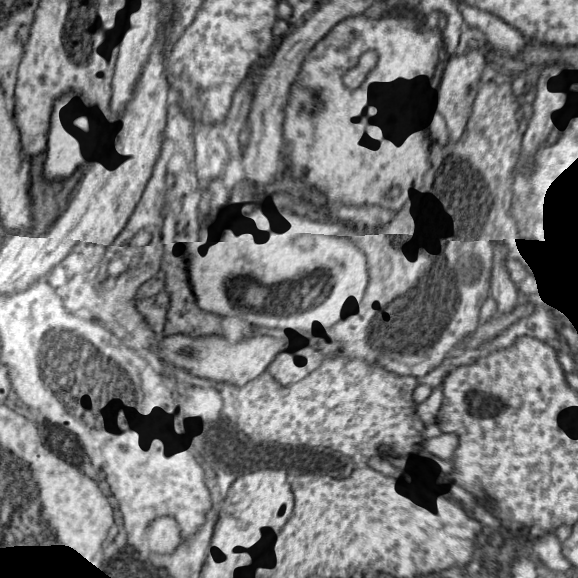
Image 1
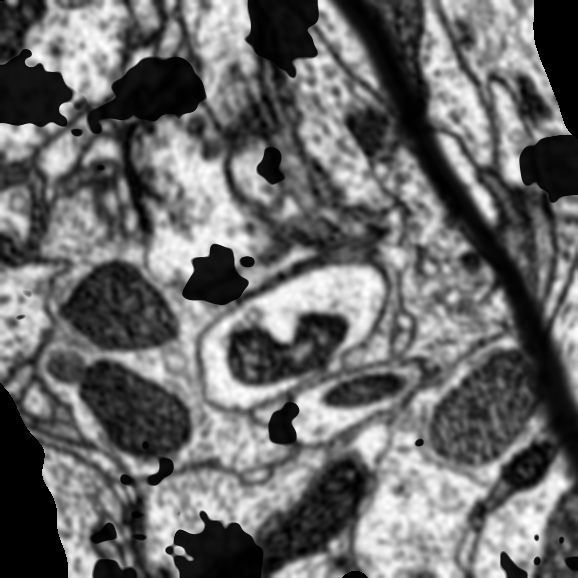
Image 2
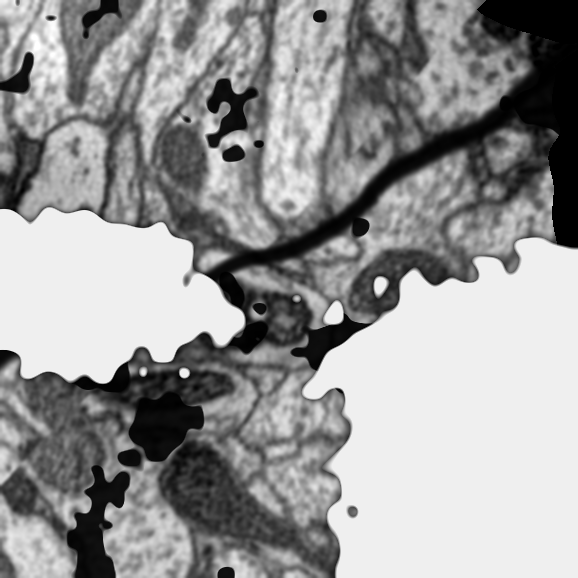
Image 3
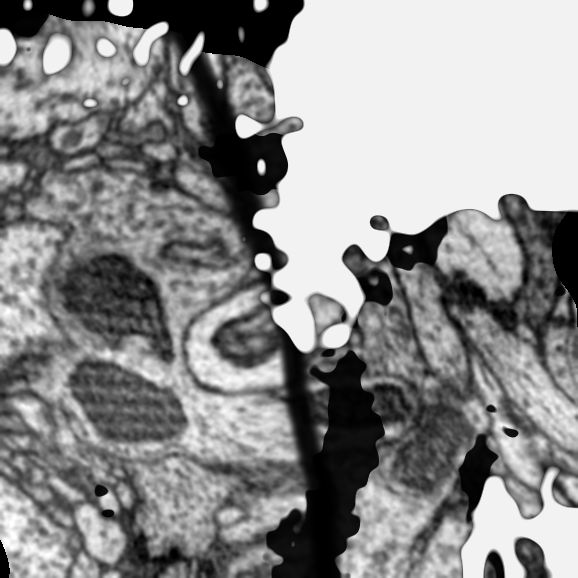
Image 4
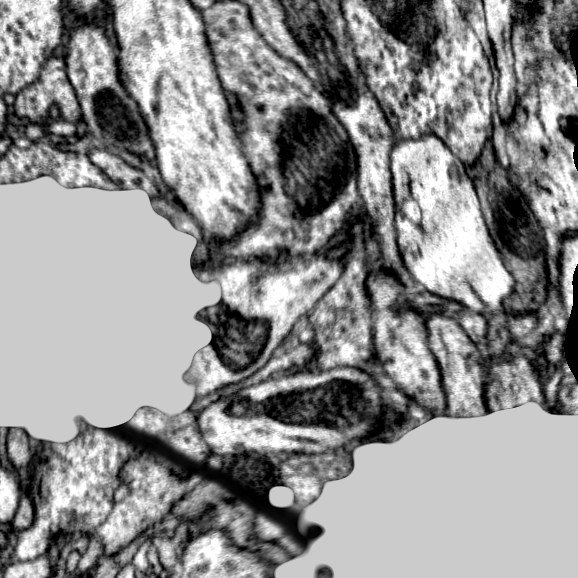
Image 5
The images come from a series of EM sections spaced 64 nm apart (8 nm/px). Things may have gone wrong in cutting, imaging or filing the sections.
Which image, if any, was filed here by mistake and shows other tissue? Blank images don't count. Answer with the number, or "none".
none

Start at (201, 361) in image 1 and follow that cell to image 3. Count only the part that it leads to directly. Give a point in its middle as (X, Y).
(205, 397)

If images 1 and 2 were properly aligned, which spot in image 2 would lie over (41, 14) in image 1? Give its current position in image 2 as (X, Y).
(444, 61)

